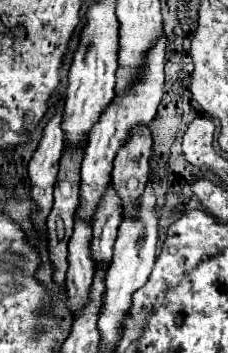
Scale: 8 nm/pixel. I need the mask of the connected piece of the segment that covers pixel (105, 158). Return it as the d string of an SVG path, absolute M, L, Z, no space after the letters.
M163 34L163 36L159 36L159 44L155 46L155 52L151 52L151 56L147 56L147 68L143 68L145 78L139 80L139 84L135 84L135 88L131 88L131 92L123 92L123 96L115 94L115 100L111 100L111 106L107 106L107 112L103 112L103 116L99 116L95 128L91 128L91 136L89 136L89 142L85 148L85 158L81 162L81 202L79 202L75 216L85 218L85 220L93 218L95 208L111 180L113 158L115 158L117 150L127 142L129 132L137 124L149 124L155 118L157 106L163 96L165 46L167 46L167 38Z

